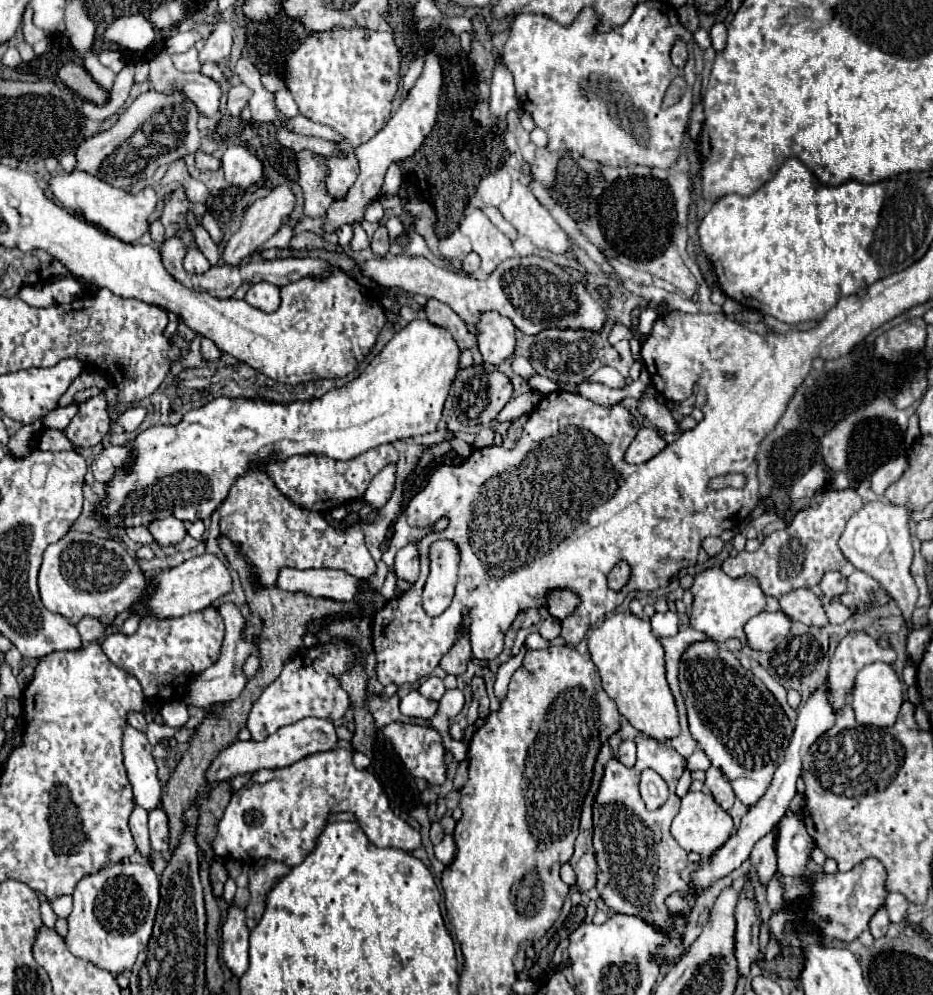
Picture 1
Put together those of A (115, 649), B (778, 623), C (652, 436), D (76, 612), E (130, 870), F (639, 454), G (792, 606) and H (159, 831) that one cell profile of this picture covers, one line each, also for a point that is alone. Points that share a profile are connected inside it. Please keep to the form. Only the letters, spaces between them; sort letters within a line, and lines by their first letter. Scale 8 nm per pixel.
A
B
C F
D
E
G
H

